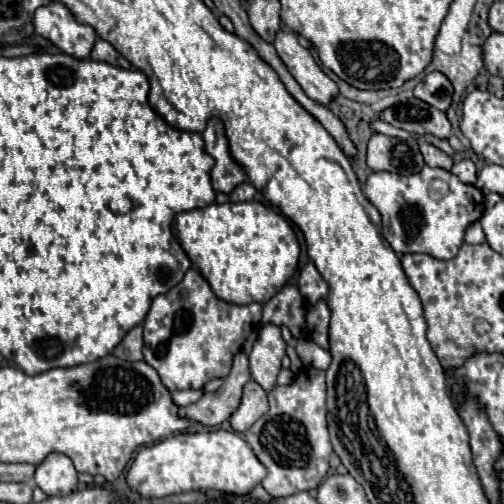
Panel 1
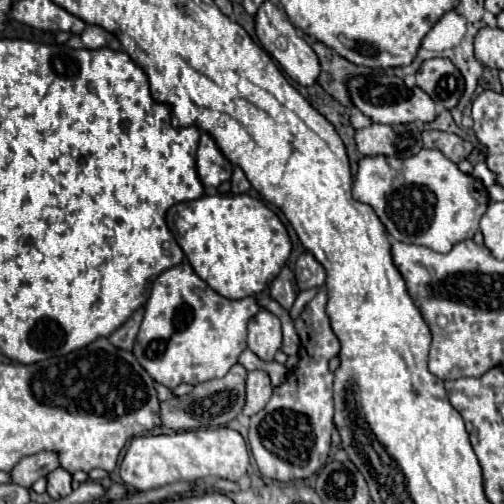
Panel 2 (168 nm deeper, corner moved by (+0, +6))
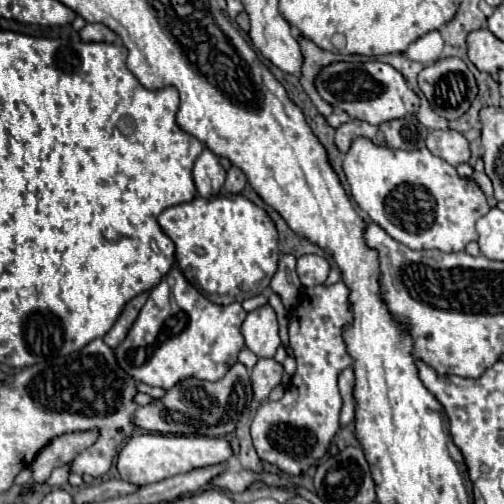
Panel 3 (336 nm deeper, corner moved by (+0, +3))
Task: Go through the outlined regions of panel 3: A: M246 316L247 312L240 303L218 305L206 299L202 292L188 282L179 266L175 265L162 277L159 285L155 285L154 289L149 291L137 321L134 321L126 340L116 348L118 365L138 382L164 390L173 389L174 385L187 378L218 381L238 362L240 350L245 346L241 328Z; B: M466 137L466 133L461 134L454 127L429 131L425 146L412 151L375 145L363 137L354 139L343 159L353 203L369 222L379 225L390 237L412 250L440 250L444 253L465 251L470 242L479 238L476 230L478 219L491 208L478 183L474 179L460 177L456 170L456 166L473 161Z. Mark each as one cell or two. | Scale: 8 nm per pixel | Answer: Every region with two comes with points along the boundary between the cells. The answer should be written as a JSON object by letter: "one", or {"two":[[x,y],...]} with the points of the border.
{"A":"one","B":{"two":[[425,145],[433,154],[455,167]]}}

